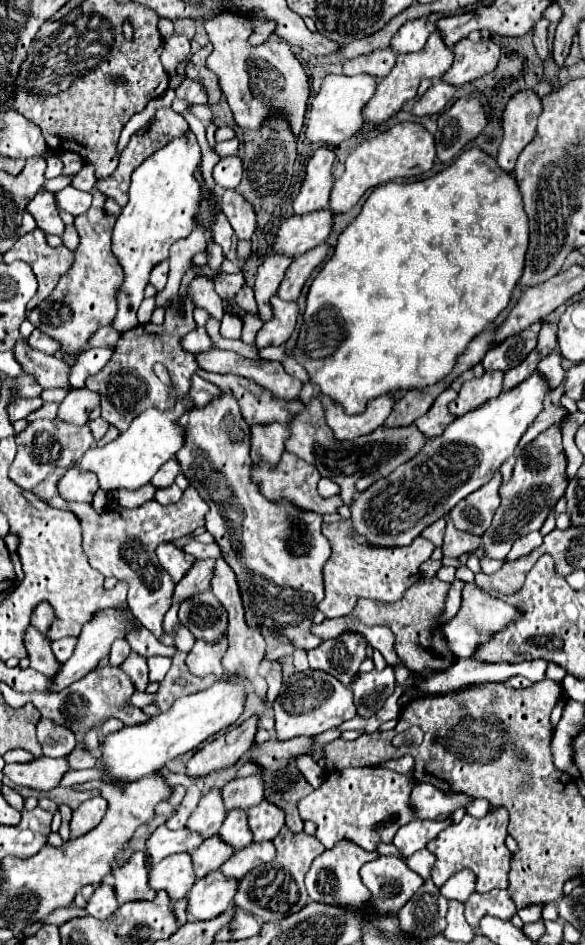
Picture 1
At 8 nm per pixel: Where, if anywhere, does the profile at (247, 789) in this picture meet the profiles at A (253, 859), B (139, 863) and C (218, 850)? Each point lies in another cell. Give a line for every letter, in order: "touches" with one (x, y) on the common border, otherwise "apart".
A: apart
B: apart
C: apart

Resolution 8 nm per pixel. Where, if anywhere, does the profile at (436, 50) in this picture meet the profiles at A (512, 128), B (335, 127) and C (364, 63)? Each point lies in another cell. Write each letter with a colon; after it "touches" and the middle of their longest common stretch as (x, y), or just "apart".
A: apart
B: touches (363, 108)
C: touches (391, 69)

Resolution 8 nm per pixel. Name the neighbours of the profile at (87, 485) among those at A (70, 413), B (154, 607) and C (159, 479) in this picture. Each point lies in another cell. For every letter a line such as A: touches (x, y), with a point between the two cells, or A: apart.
A: apart
B: touches (79, 502)
C: apart

